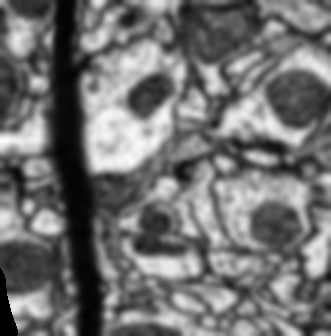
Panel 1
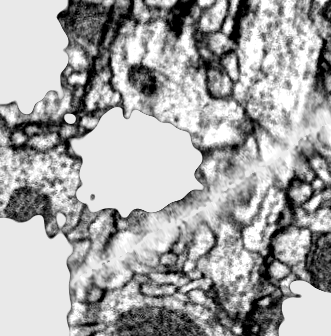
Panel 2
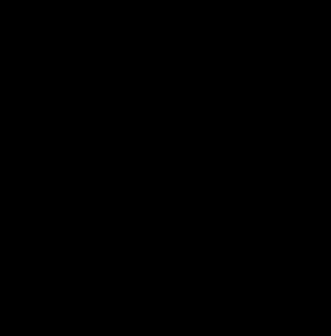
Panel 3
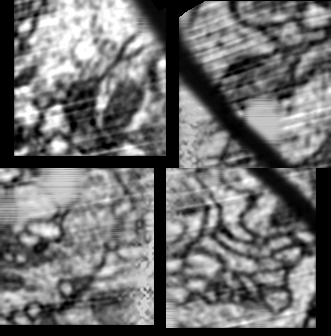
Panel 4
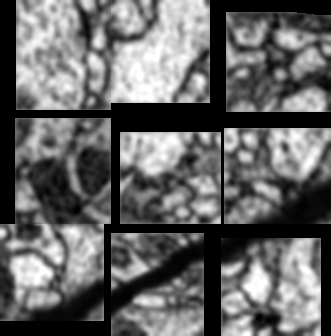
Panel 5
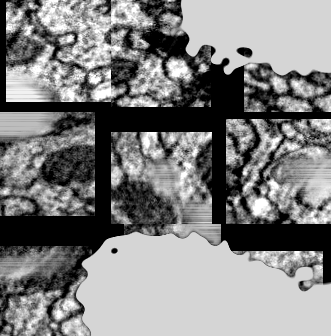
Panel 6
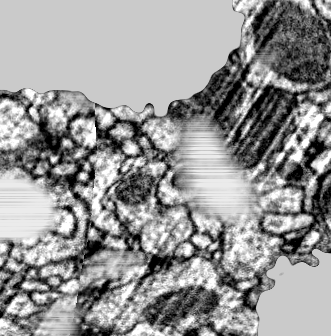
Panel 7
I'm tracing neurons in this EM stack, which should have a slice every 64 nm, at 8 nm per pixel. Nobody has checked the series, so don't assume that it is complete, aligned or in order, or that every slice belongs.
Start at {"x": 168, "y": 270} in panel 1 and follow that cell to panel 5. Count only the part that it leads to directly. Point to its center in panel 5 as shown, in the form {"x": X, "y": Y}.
{"x": 121, "y": 263}

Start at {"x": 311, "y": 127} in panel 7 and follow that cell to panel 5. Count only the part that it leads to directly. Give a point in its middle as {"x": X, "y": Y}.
{"x": 24, "y": 199}

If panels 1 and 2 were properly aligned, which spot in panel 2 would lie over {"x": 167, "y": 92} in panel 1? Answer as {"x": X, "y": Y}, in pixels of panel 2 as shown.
{"x": 127, "y": 84}

